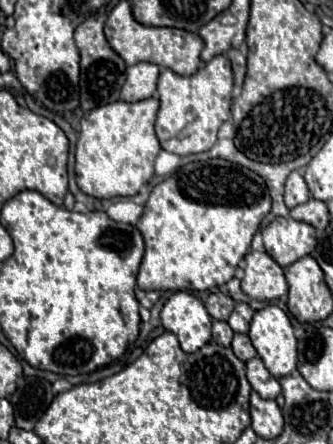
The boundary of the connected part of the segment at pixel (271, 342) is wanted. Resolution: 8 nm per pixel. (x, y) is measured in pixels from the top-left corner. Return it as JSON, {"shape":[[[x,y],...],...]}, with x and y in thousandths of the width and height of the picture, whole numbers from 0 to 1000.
{"shape":[[[796,689],[760,707],[748,761],[826,851],[868,847],[886,833],[892,761],[862,707],[838,689]]]}

